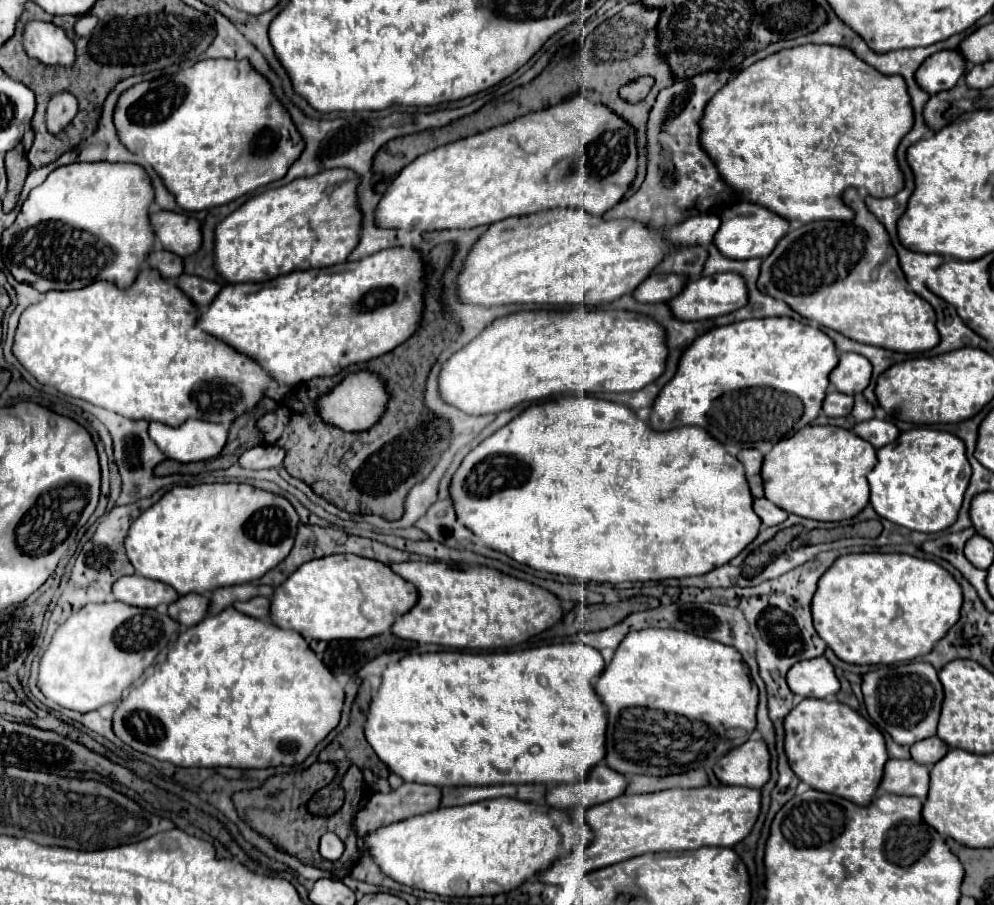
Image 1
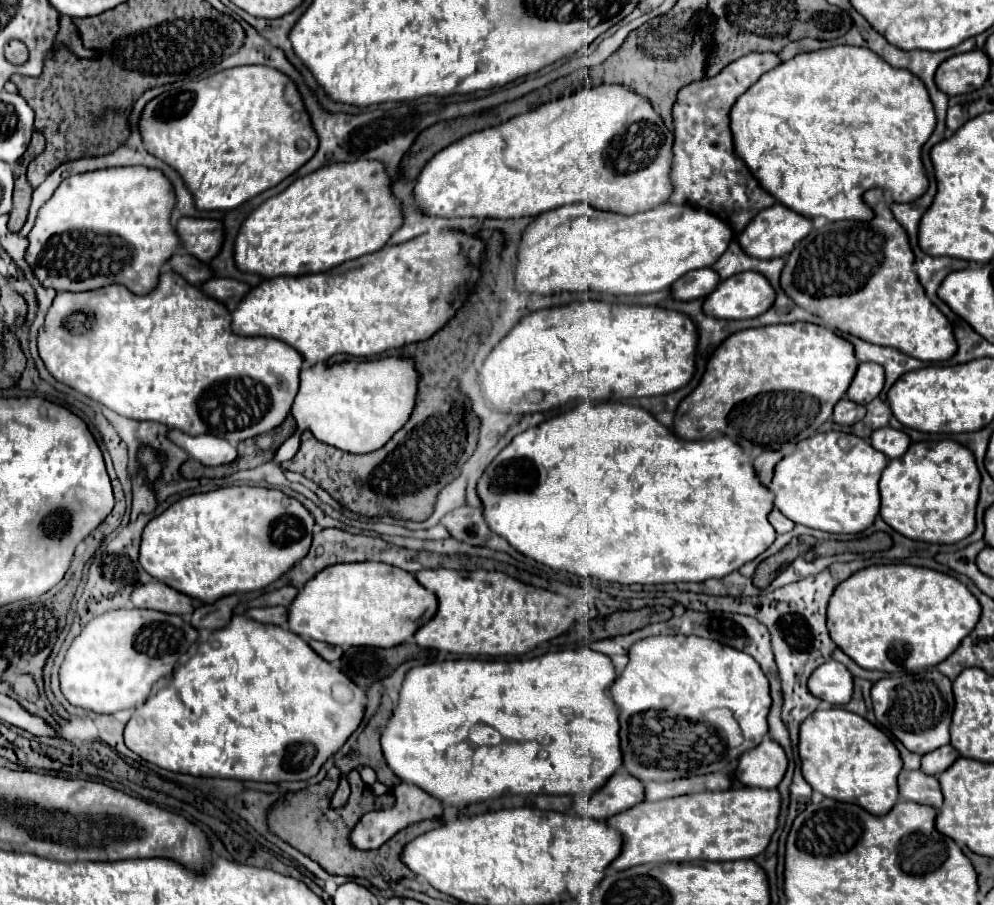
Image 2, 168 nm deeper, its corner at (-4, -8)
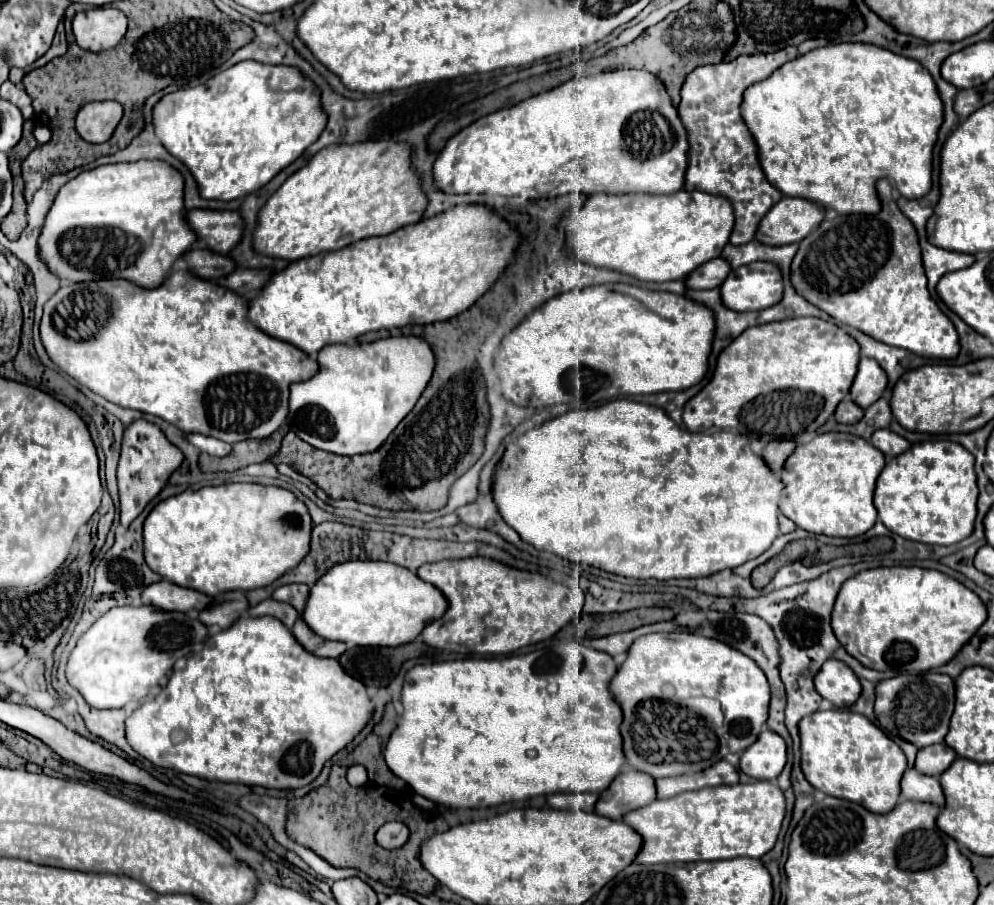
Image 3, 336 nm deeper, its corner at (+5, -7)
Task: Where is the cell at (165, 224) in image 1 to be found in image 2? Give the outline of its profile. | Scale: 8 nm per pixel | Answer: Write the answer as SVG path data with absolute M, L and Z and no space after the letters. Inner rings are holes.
M181 217L177 221L177 233L183 247L201 261L211 261L223 245L225 227L215 219Z

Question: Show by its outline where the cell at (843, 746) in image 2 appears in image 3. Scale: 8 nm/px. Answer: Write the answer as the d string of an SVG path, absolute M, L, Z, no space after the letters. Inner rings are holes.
M818 710L800 720L800 768L806 780L820 792L858 802L874 814L890 812L900 796L900 778L906 756L876 724L850 710Z

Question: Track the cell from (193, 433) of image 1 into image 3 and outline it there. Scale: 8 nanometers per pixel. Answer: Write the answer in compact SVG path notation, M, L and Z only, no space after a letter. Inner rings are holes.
M186 434L186 440L190 444L194 444L200 452L206 452L210 456L226 456L230 452L230 448L232 448L226 442L210 438L210 436L204 436L204 434Z

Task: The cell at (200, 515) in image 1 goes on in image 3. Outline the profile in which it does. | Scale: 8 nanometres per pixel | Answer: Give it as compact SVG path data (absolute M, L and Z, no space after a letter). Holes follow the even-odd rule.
M262 484L204 486L200 490L186 490L178 496L166 498L160 504L154 506L154 510L144 520L144 532L142 532L142 536L144 536L144 560L146 560L146 564L152 572L162 574L162 578L170 580L172 584L192 588L192 590L198 590L198 592L208 594L208 596L218 596L220 592L228 592L228 590L254 590L254 588L262 588L262 586L272 584L276 578L280 578L286 570L292 570L308 554L308 550L310 550L310 530L312 530L310 514L306 510L306 506L290 490L276 488L276 486L262 486Z

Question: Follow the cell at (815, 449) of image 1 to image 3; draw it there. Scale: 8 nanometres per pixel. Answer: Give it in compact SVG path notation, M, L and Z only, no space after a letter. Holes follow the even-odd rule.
M842 432L818 434L814 440L796 446L784 462L780 476L784 490L778 506L798 528L812 534L860 536L876 522L878 514L872 504L872 494L884 464L884 454L860 436Z

